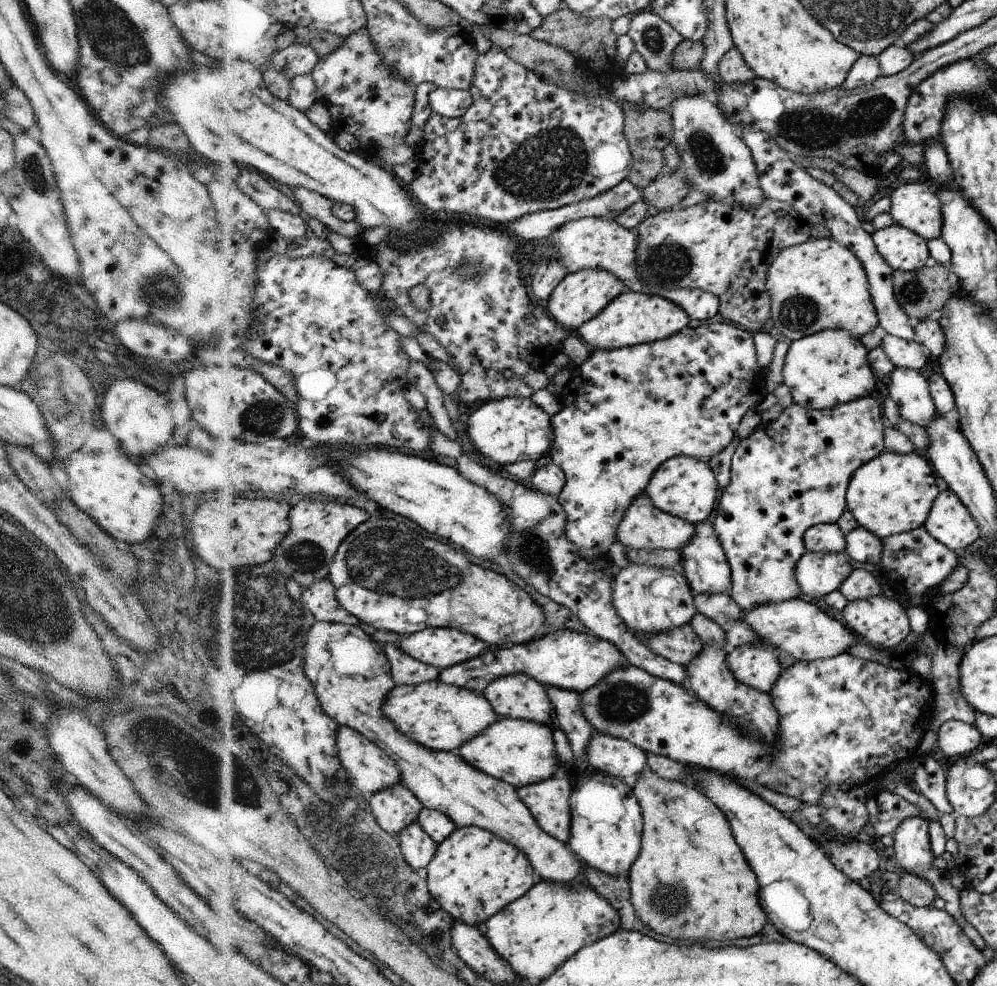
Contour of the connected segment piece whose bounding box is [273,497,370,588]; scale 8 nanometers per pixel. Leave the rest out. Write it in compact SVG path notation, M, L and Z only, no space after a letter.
M306 497L293 508L290 516L293 531L286 536L278 548L277 555L274 556L273 561L278 572L306 588L312 588L318 580L329 579L342 544L345 544L345 541L368 520L370 512L358 506L334 501L322 502L315 497Z

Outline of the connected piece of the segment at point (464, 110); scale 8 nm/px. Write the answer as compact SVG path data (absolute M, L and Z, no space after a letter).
M439 88L430 95L430 105L433 112L450 119L466 116L470 110L471 102L471 93L463 89Z

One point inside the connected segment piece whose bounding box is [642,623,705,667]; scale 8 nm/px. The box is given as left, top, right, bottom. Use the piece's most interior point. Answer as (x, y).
(682, 646)

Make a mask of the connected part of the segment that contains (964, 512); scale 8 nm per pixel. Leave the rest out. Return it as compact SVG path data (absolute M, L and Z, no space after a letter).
M948 489L937 497L923 526L932 538L952 551L973 547L974 540L978 540L981 534L976 518L966 509L961 498Z

